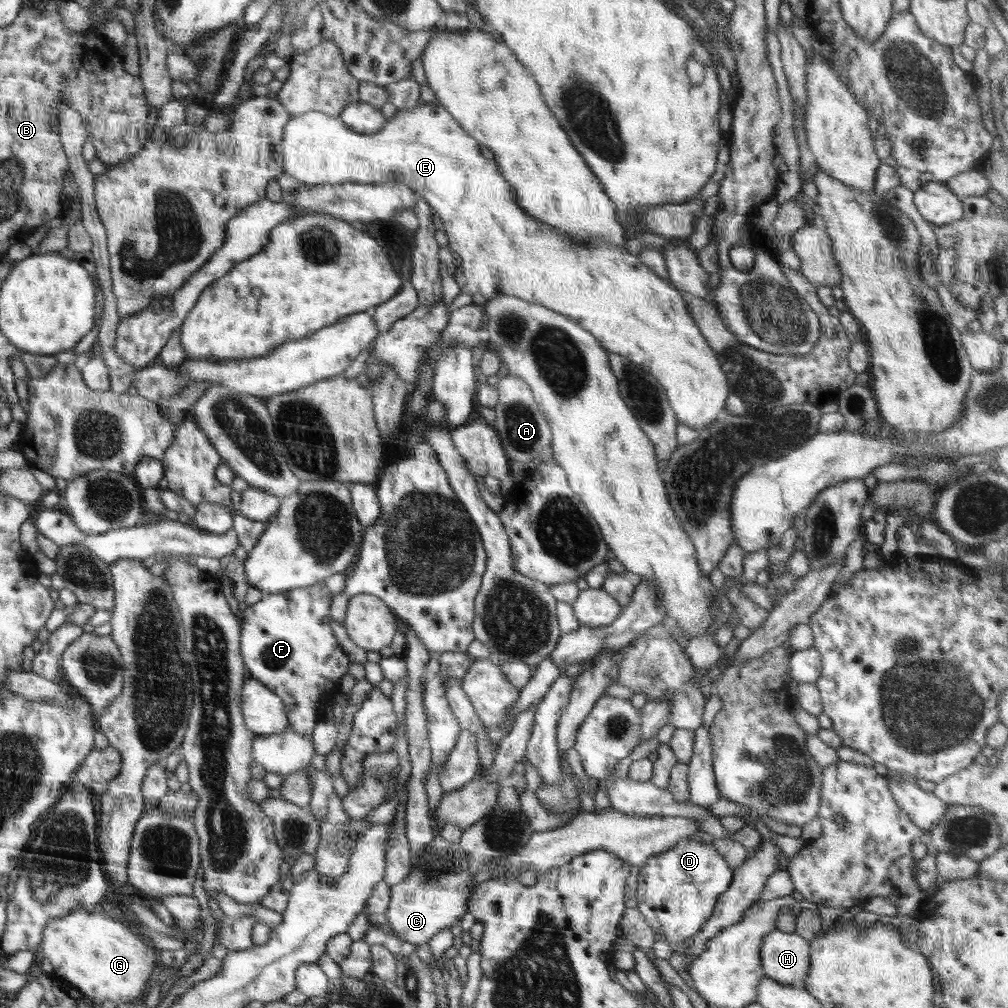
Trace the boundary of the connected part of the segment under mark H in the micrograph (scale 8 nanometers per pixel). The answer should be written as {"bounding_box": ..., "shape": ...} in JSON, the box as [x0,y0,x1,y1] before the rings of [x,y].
{"bounding_box":[760,929,810,988],"shape":[[[775,929],[762,937],[760,960],[764,976],[782,985],[803,988],[810,969],[810,944],[795,933]]]}

